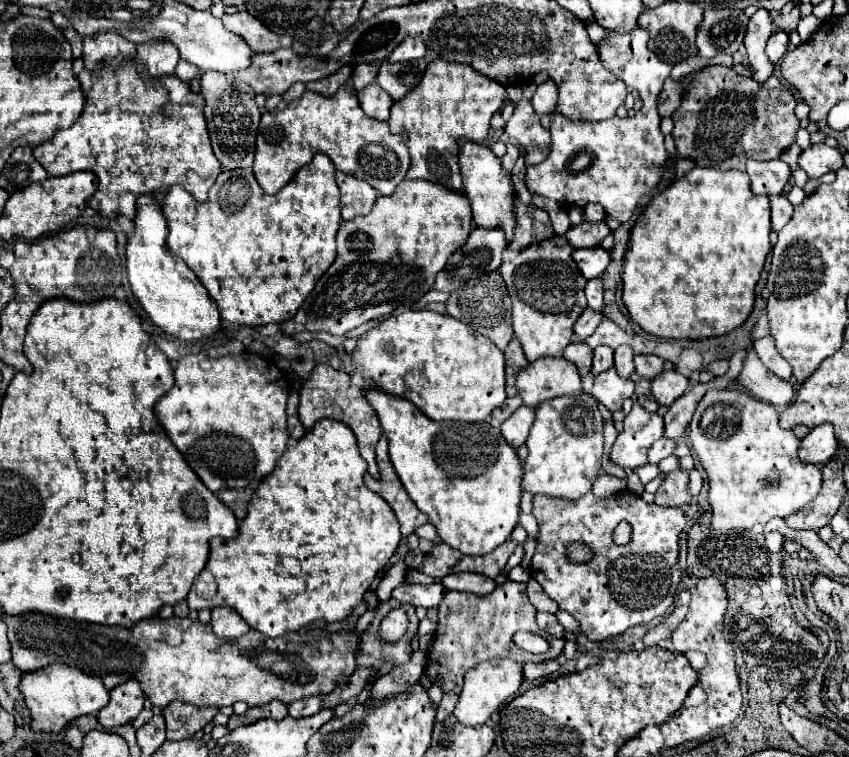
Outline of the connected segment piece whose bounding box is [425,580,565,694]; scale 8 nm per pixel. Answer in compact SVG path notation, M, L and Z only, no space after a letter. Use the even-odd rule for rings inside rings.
M507 580L507 582L499 584L487 596L447 592L437 608L439 608L439 622L437 622L437 630L433 634L433 644L427 652L425 674L443 692L459 694L463 688L465 672L491 658L507 656L521 664L543 662L543 660L555 660L559 656L559 652L563 652L563 646L565 646L565 640L555 638L555 636L545 636L551 644L549 652L545 652L545 654L529 654L515 646L513 634L517 630L527 630L527 632L535 632L541 636L545 634L545 630L541 630L535 622L537 610L531 606L531 602L527 598L527 584L523 584L523 582Z

